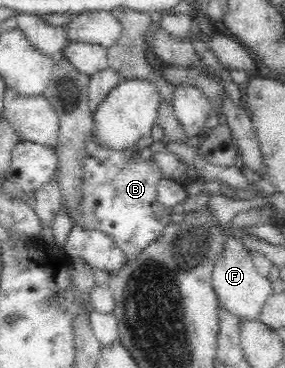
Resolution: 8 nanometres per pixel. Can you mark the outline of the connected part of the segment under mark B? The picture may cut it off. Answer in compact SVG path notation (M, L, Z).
M97 130L82 136L82 166L76 200L60 200L60 213L67 214L73 226L96 229L108 233L125 258L134 258L146 244L156 240L166 225L171 223L172 206L158 198L160 182L164 174L154 158L142 158L132 154L128 148L112 148L99 144Z

